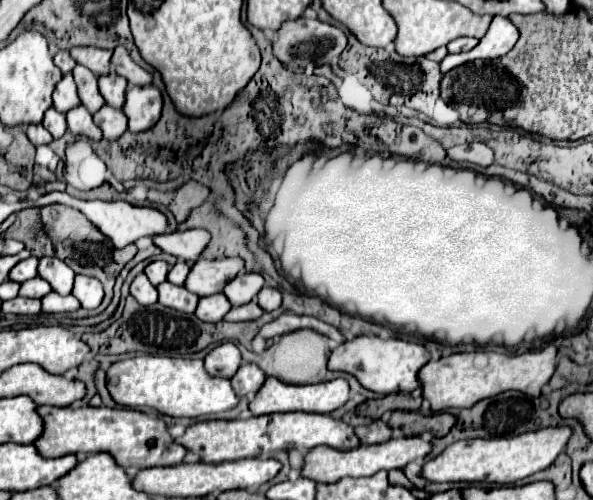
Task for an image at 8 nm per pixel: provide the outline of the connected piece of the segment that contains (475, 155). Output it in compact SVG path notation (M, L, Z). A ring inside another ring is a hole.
M470 142L470 144L454 146L454 148L448 148L446 152L448 152L448 158L452 158L454 162L470 162L478 166L490 166L494 162L492 150L484 146L484 142Z

